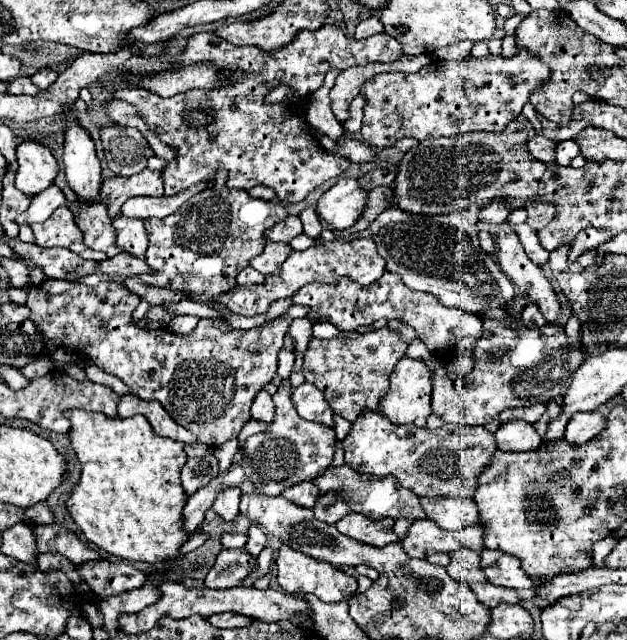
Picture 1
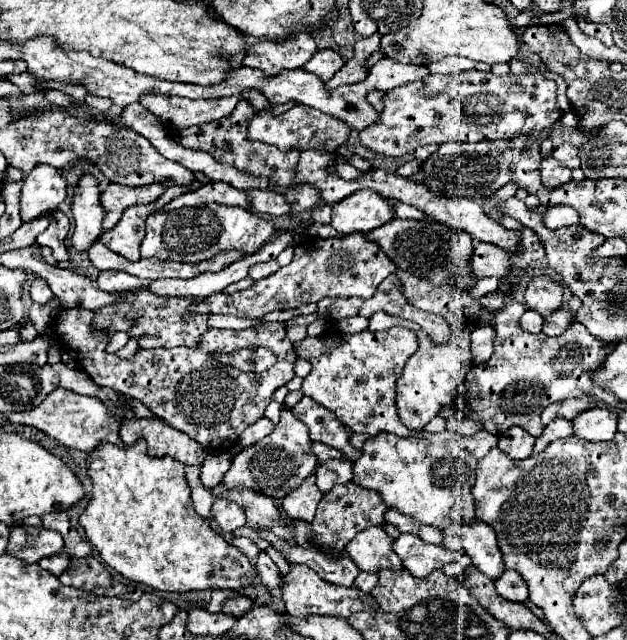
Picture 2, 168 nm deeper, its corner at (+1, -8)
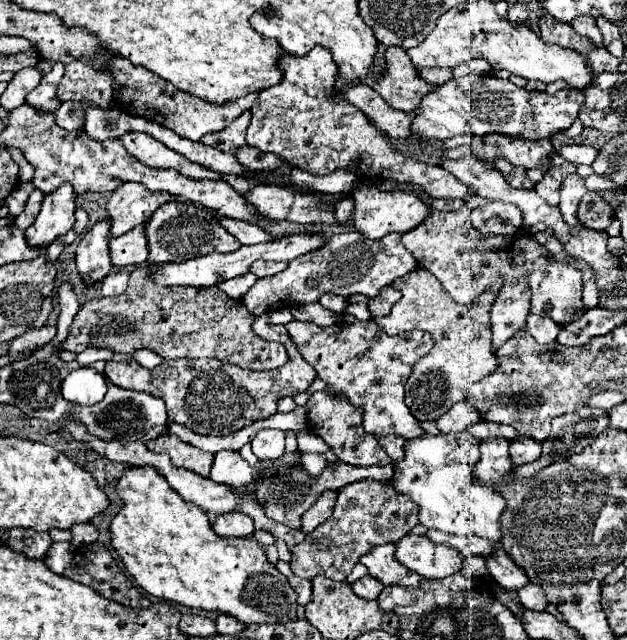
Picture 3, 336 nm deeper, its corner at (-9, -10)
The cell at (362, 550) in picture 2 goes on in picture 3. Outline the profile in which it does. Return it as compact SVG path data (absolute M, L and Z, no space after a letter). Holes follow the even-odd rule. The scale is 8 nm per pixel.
M381 544L375 546L367 556L361 556L359 560L369 568L369 574L377 580L381 580L385 586L399 584L399 586L419 586L421 576L411 572L409 568L403 568L399 560L395 560L395 544Z

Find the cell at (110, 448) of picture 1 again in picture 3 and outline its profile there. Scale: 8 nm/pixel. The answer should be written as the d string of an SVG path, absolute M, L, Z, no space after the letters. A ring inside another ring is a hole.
M153 466L125 468L115 488L123 506L109 524L111 546L123 560L127 572L147 594L189 608L225 612L245 624L289 622L295 618L297 592L287 584L287 578L273 564L269 564L263 546L259 546L253 538L217 536L207 514L197 504L183 500Z

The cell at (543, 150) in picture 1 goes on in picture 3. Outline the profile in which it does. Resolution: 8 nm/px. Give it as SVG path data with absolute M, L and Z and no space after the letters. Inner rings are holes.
M569 174L569 176L563 178L559 210L563 214L563 220L567 220L567 224L579 224L575 214L577 214L579 200L583 198L585 192L587 192L587 188L585 188L585 182L579 174Z

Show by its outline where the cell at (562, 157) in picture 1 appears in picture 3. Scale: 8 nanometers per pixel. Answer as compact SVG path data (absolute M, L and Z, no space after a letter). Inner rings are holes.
M573 144L573 146L563 146L559 150L559 154L573 162L573 164L593 164L595 156L597 156L597 150L593 146L583 146L583 144Z

